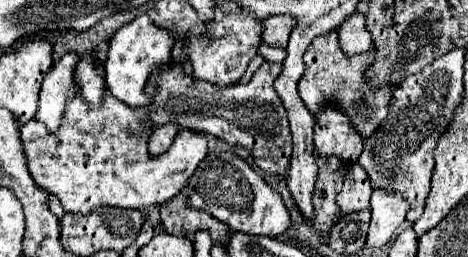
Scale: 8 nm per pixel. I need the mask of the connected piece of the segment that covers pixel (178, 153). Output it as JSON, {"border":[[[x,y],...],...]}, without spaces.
{"border":[[[105,89],[105,99],[101,105],[89,105],[77,93],[67,103],[65,115],[55,133],[51,133],[37,119],[27,121],[19,131],[21,131],[21,143],[23,143],[31,177],[39,187],[57,195],[65,211],[91,213],[91,209],[103,205],[143,211],[153,205],[163,205],[165,201],[169,201],[169,197],[175,197],[181,189],[185,189],[199,163],[207,157],[207,137],[205,133],[193,129],[181,129],[173,145],[165,153],[161,153],[161,157],[151,155],[147,149],[147,141],[153,131],[153,125],[149,123],[151,121],[147,109],[129,109],[127,105],[121,105],[121,101],[117,101],[109,93],[109,89]]]}

